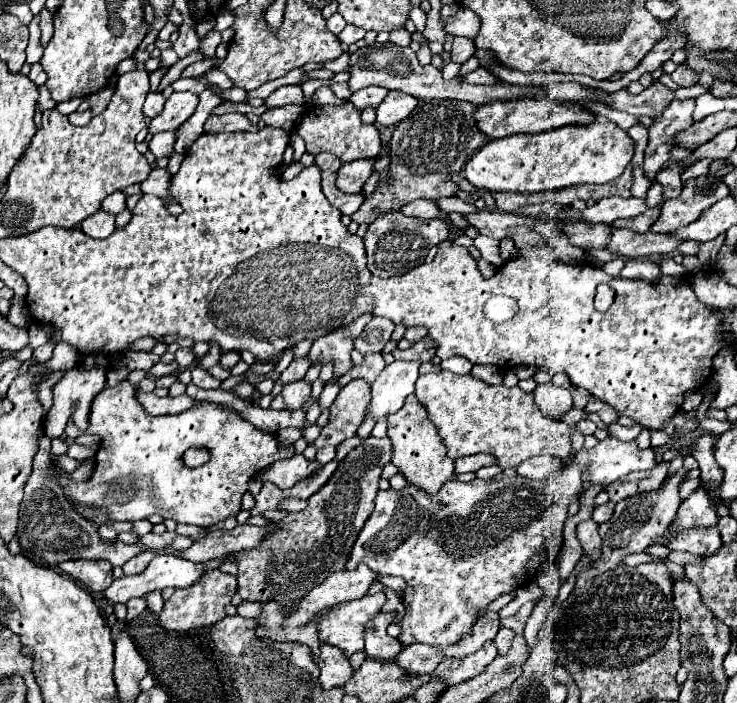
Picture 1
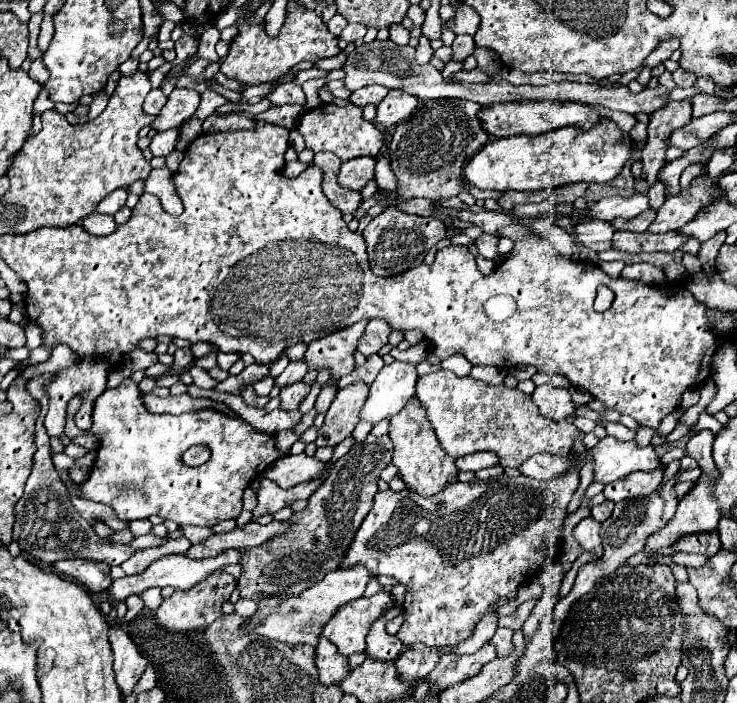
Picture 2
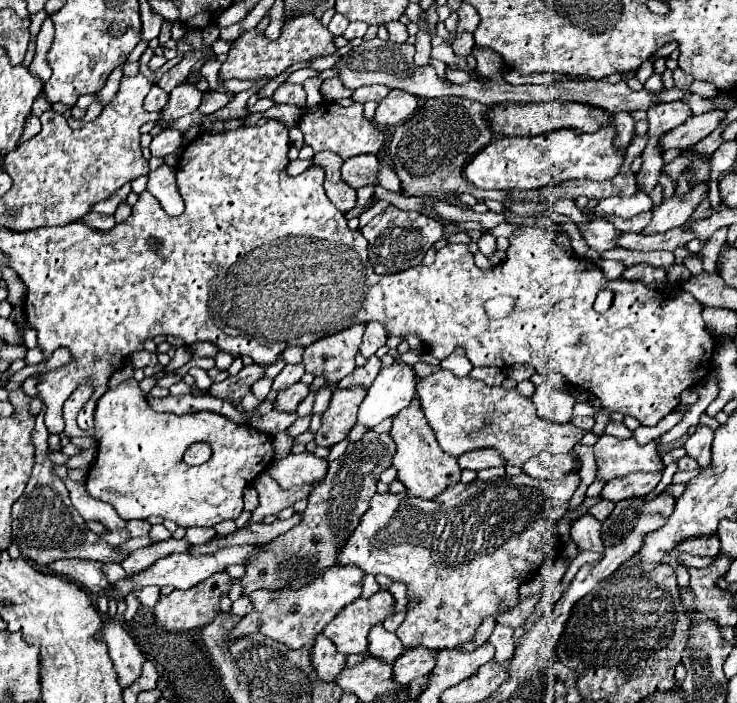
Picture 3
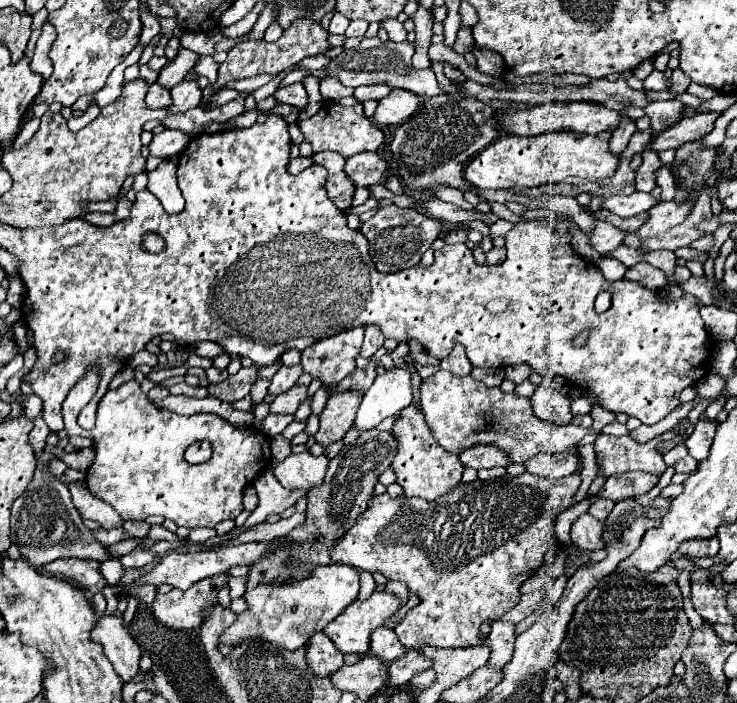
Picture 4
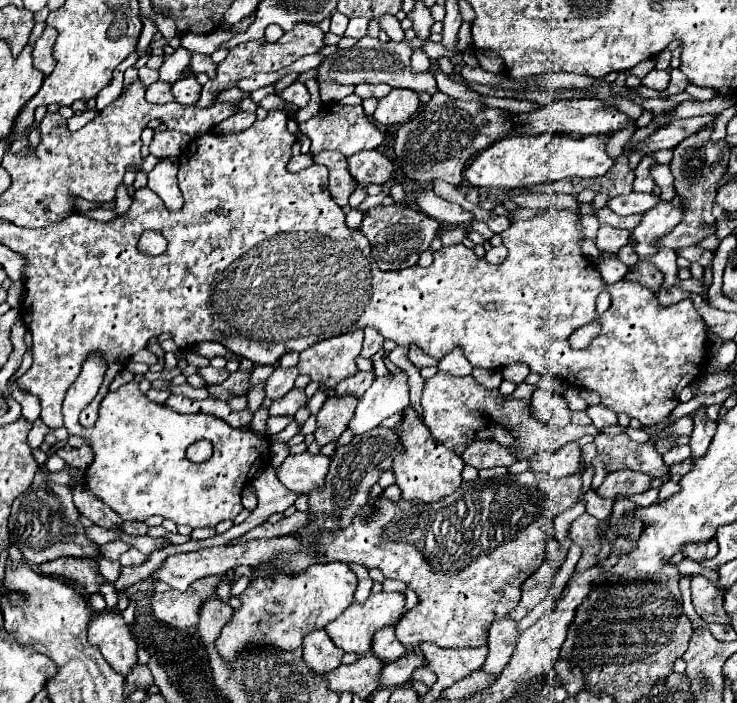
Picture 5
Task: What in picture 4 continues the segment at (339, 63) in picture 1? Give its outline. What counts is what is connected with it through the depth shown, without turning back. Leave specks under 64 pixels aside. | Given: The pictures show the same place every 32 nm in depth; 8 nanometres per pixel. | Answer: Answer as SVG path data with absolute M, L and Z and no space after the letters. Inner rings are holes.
M316 54L316 56L308 56L302 62L296 64L296 70L322 70L324 64L328 64L330 58L326 58L324 54Z

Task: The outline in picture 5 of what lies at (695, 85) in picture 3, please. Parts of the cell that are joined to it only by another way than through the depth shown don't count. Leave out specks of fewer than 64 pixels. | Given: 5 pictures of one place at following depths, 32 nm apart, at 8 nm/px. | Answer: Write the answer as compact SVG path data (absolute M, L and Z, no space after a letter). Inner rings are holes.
M690 84L686 92L688 92L692 98L696 98L696 100L712 100L712 98L718 96L712 88L700 88L700 86L694 86L694 84Z

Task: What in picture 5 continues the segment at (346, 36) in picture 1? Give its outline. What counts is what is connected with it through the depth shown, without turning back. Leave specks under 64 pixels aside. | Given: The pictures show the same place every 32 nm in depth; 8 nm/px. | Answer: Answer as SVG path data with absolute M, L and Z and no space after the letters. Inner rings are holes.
M352 18L350 20L350 24L348 24L348 28L346 28L346 36L350 36L350 38L364 38L366 36L366 30L368 30L368 18Z

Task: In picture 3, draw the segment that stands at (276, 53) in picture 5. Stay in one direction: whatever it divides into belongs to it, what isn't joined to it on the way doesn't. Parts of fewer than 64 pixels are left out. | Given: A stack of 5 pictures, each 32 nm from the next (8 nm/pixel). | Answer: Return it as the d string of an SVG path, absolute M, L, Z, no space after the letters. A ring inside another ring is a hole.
M302 14L292 18L284 28L282 28L282 36L274 42L266 40L264 36L258 36L256 30L250 30L246 34L242 34L234 46L228 52L226 62L220 68L220 84L224 84L224 80L250 80L250 78L274 78L280 72L284 72L288 66L302 62L302 60L310 60L316 56L328 56L336 50L334 42L332 42L332 34L328 32L326 26L322 26L320 20L316 20L314 16Z

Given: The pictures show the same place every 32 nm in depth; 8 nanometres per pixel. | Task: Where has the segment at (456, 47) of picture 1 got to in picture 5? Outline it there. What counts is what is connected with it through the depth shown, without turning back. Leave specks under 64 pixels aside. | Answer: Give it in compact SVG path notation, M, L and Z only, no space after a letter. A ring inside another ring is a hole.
M462 22L460 30L458 30L458 50L464 52L468 50L472 44L472 38L470 38L470 22Z

